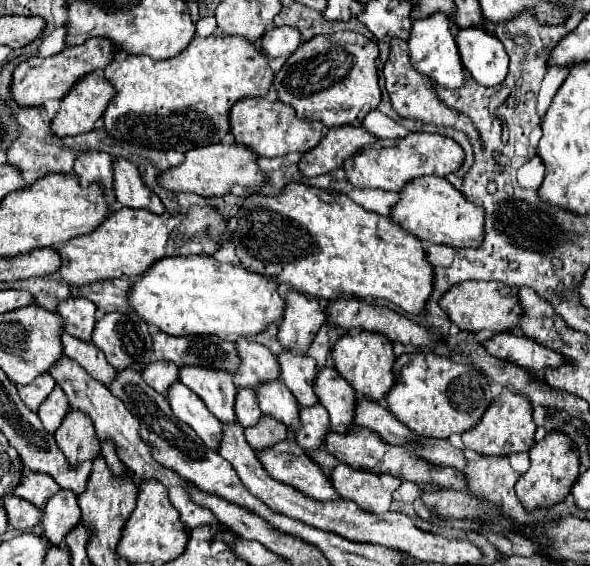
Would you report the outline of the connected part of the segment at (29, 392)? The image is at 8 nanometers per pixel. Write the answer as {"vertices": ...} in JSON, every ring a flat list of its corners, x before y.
{"vertices":[[42,374,38,376,32,384,28,386,18,386,18,394,22,398,22,402,32,410,32,412,38,412,40,404,50,396,50,392,54,390,56,382,50,374]]}

